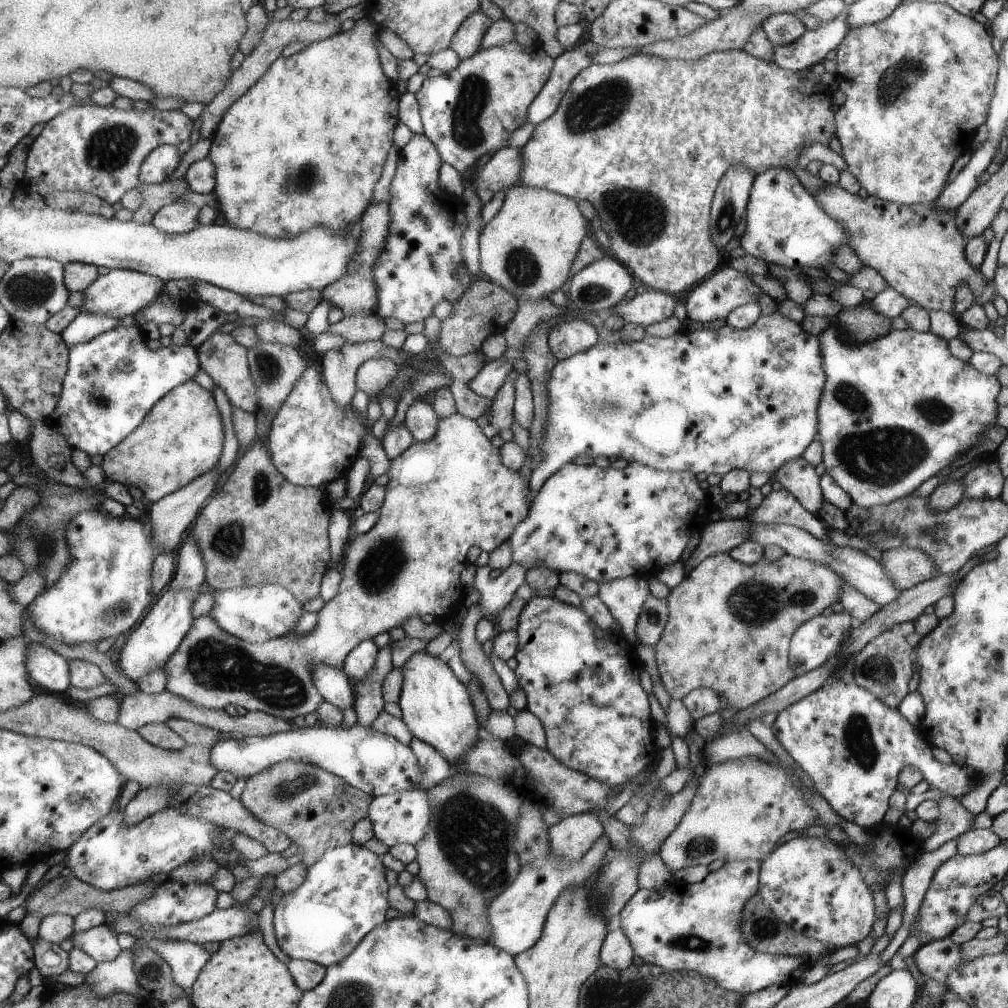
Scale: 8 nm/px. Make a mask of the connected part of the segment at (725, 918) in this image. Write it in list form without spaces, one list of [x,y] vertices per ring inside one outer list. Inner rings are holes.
[[[755,859],[725,861],[715,870],[709,871],[701,881],[685,883],[669,882],[659,890],[648,888],[637,889],[635,894],[624,904],[619,912],[619,926],[626,934],[635,955],[643,962],[664,968],[666,971],[693,971],[709,977],[728,991],[749,994],[761,991],[771,984],[789,986],[800,983],[801,974],[806,971],[810,961],[803,957],[763,954],[753,950],[740,929],[741,910],[743,905],[758,892],[760,861]]]

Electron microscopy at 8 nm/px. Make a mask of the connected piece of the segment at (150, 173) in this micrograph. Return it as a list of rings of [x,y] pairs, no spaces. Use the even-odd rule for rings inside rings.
[[[161,145],[155,147],[151,154],[140,164],[139,182],[156,185],[165,181],[173,172],[181,173],[181,164],[177,146]]]

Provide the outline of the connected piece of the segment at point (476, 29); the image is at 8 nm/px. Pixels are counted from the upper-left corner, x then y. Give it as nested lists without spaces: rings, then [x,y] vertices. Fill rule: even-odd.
[[[478,9],[460,24],[459,30],[453,34],[448,44],[448,48],[455,52],[460,62],[478,50],[482,36],[491,23],[492,20]]]

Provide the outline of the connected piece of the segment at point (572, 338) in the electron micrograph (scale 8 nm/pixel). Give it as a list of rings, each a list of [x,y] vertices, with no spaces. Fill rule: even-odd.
[[[567,319],[548,330],[548,345],[557,361],[592,348],[596,343],[595,328],[582,319]]]

